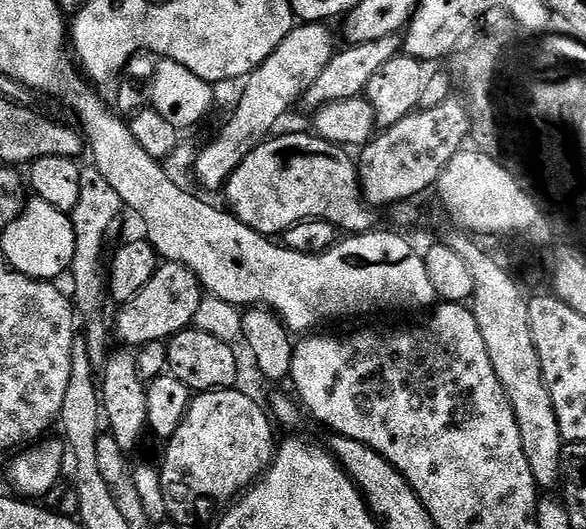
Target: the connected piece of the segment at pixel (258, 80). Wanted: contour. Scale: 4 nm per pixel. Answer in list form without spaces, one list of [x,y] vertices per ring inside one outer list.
[[[324,23],[297,24],[274,47],[274,55],[266,59],[243,82],[244,90],[240,93],[240,102],[232,113],[232,118],[220,129],[220,134],[201,151],[196,157],[196,177],[204,189],[223,190],[228,184],[230,175],[254,151],[261,141],[273,132],[272,129],[295,105],[299,106],[304,100],[306,91],[314,87],[318,75],[326,71],[330,59],[338,51],[338,44],[332,38],[329,26]]]

